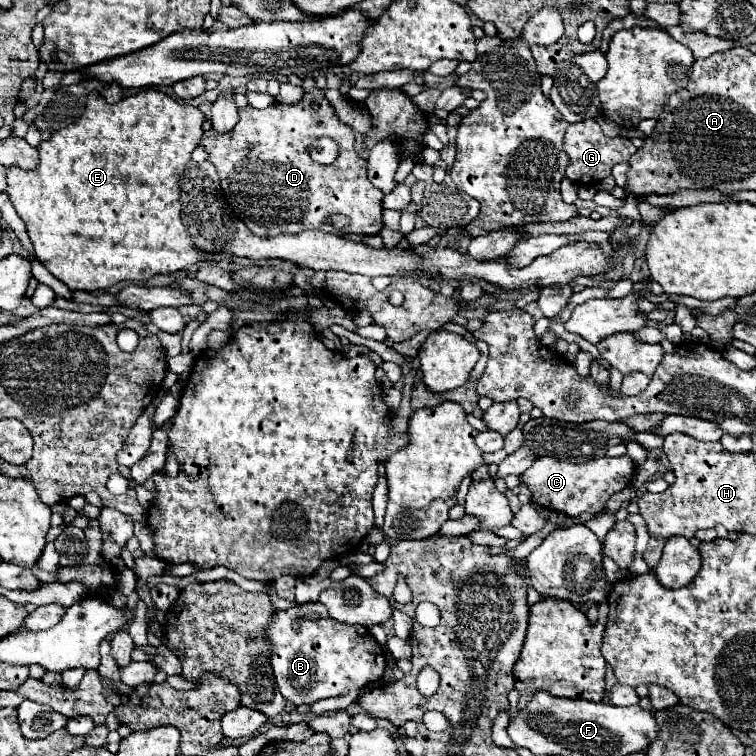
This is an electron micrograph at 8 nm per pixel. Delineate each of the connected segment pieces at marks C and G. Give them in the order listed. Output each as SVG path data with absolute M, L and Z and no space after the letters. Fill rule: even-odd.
M623 454L617 458L603 456L603 458L589 460L585 464L573 464L573 462L553 458L553 456L543 456L543 458L537 458L527 472L523 472L521 480L529 486L533 494L533 502L541 504L543 508L565 512L567 516L575 518L583 512L589 512L589 514L603 512L609 496L623 490L633 480L635 470L637 466L629 458L629 454ZM587 484L605 484L605 486L591 488Z
M583 120L577 124L569 124L565 134L565 152L571 158L567 166L567 178L585 186L599 182L611 174L611 168L619 162L629 162L629 158L637 152L637 148L627 138L609 138L603 134L601 126L595 120Z

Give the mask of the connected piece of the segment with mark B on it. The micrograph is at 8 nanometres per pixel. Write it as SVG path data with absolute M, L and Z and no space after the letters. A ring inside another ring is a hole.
M321 602L297 604L289 610L277 612L269 624L267 636L273 644L271 666L277 686L285 700L297 706L361 690L373 680L373 672L385 672L387 666L381 646L365 626L351 626L329 618ZM305 614L317 614L319 618L309 620ZM293 620L299 620L299 630L293 628Z

